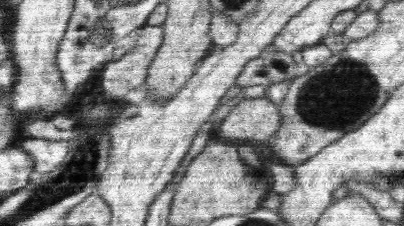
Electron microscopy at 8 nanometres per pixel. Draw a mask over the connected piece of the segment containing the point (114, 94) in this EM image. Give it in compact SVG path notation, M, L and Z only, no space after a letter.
M163 25L142 27L136 45L119 60L111 60L101 67L103 92L101 98L108 101L123 101L129 90L141 87L147 78L164 36Z

